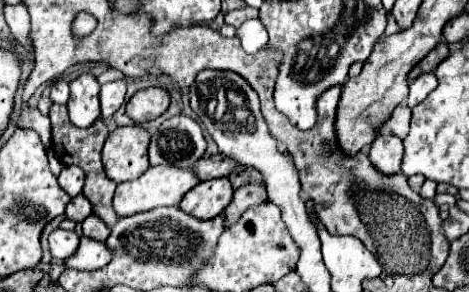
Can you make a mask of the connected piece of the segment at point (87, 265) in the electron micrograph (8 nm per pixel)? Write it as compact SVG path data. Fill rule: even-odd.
M82 235L76 253L70 255L64 263L66 267L74 267L78 271L92 271L92 269L104 267L110 259L112 259L112 253L106 249L104 243Z

